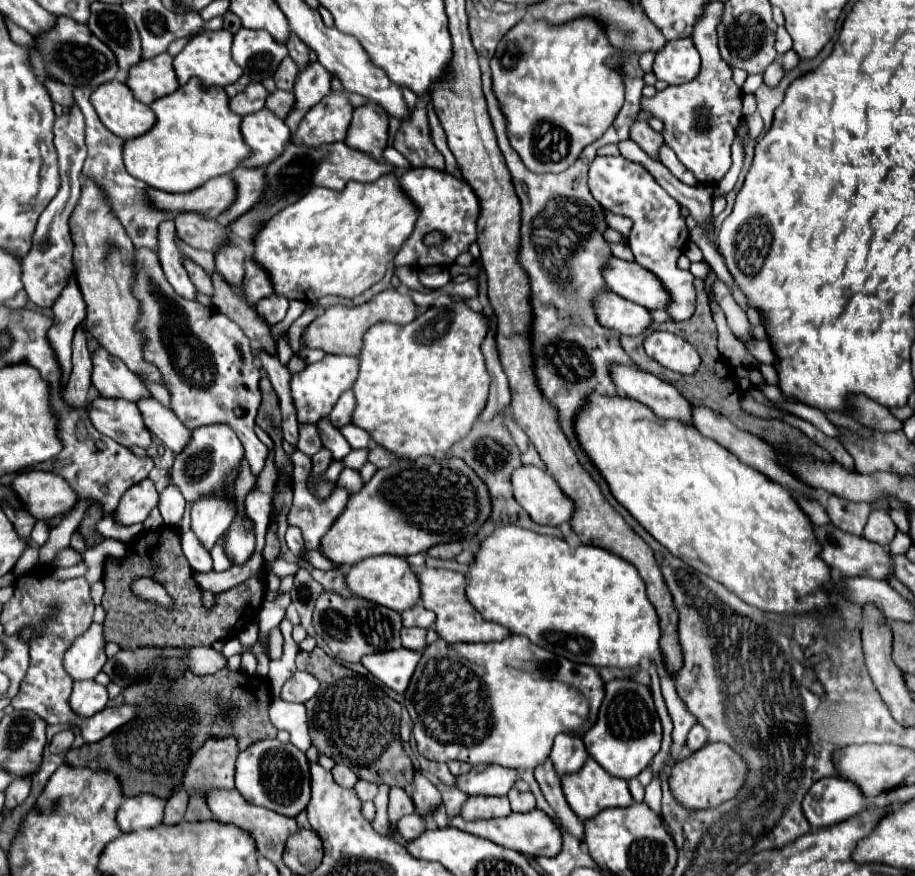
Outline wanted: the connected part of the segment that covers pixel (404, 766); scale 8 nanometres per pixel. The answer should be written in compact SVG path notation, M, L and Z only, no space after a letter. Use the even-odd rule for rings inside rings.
M314 648L312 652L298 652L296 668L310 672L322 684L322 690L318 690L318 694L316 694L316 710L308 708L310 738L312 738L314 746L320 752L324 752L326 756L334 758L338 764L348 766L362 780L368 780L374 784L398 786L398 788L406 788L408 784L412 784L416 770L414 770L414 766L412 766L410 758L406 756L402 742L400 742L400 710L402 710L402 706L398 702L394 702L382 688L378 688L368 678L338 664L322 648Z

